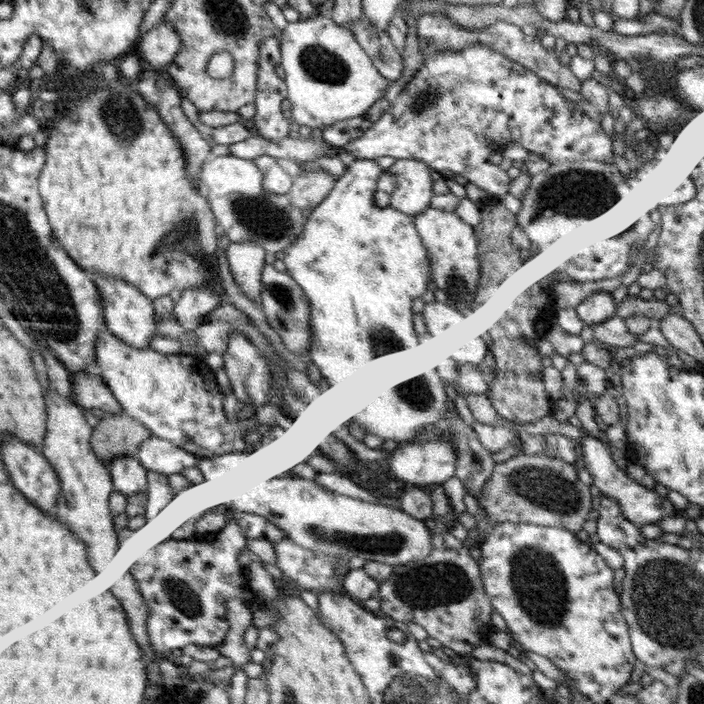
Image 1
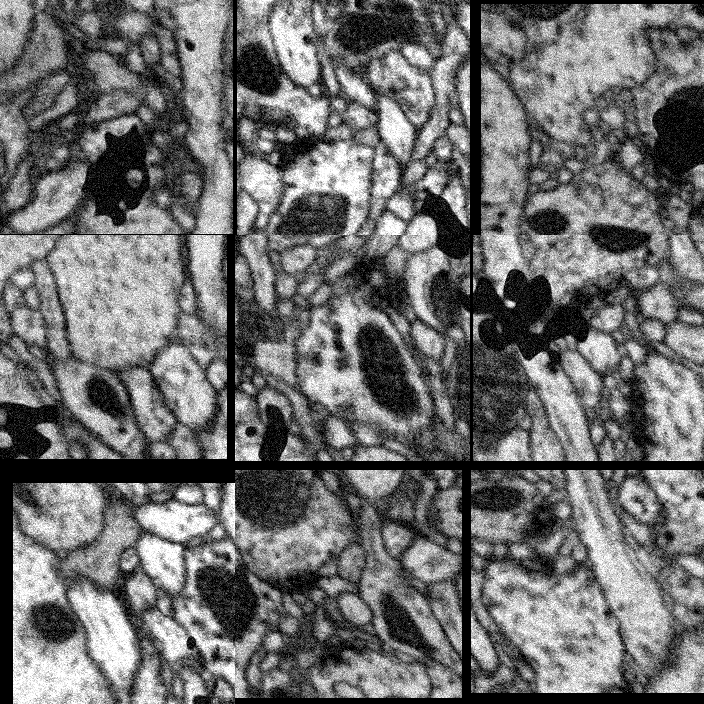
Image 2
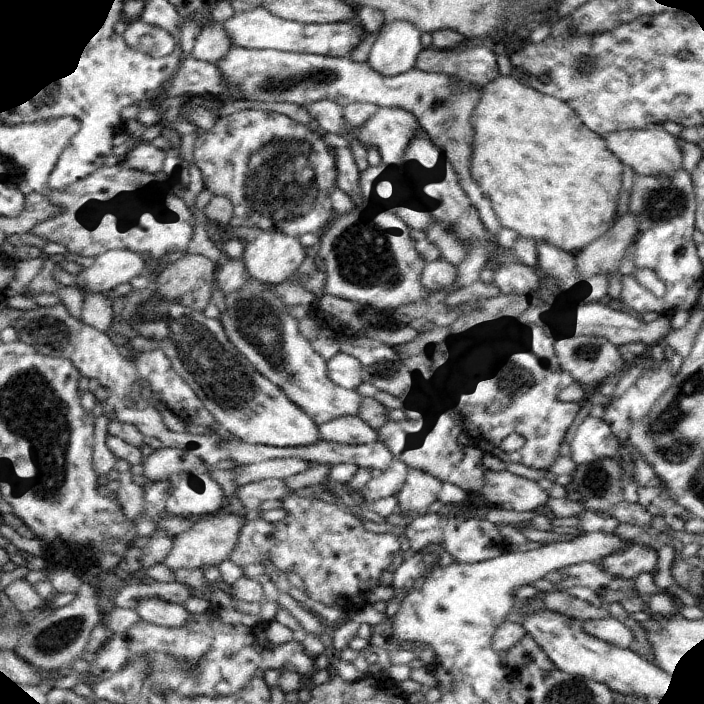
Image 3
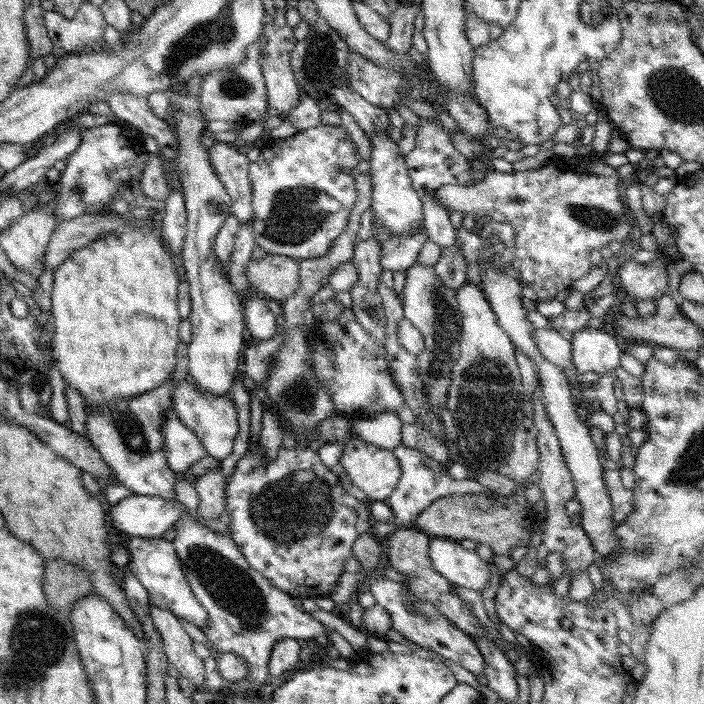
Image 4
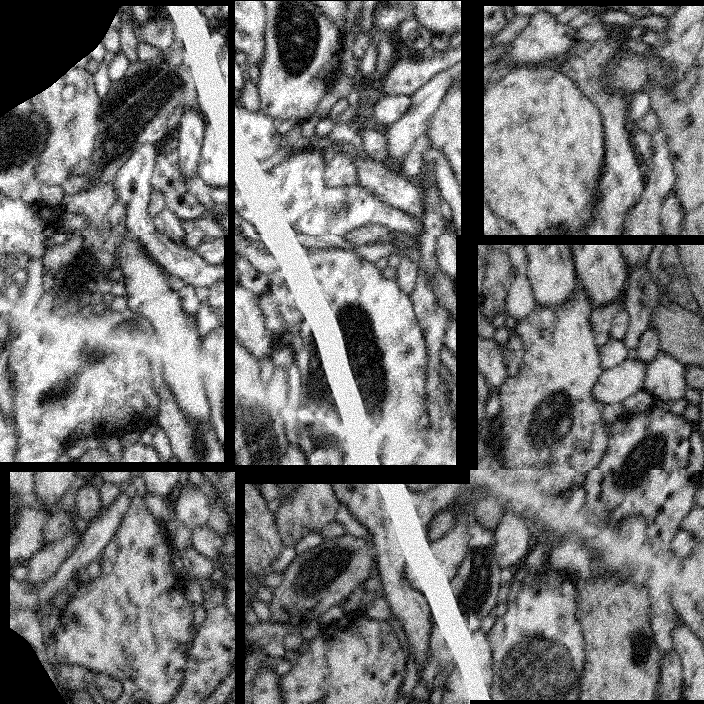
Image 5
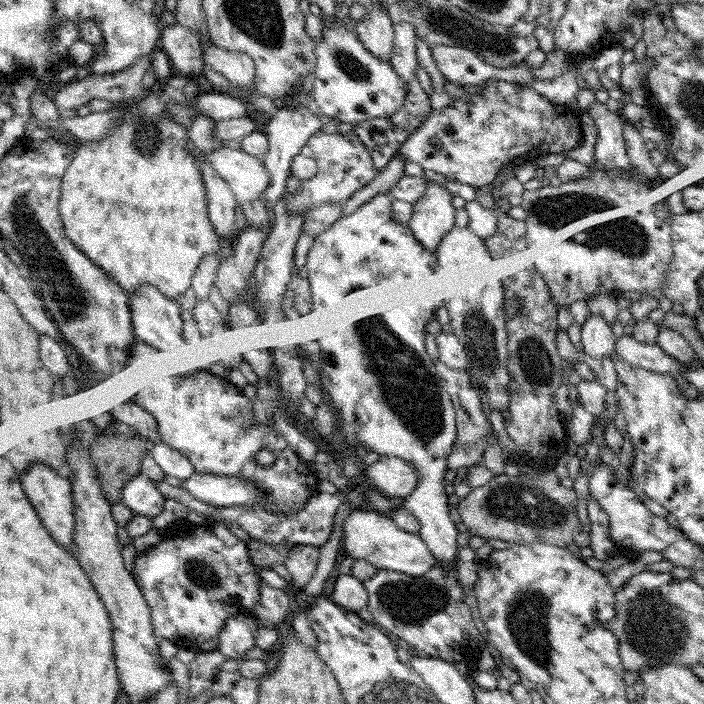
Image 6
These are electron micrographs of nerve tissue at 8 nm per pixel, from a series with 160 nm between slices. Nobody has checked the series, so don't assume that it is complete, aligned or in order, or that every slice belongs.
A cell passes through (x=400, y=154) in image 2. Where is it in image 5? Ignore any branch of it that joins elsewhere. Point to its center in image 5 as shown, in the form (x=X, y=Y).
(x=191, y=128)

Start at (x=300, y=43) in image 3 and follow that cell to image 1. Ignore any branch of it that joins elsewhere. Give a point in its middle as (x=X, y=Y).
(x=129, y=476)

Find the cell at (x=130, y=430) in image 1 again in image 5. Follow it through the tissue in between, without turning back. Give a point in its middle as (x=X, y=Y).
(x=684, y=337)

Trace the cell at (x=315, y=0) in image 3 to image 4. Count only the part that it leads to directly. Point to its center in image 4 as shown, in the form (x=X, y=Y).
(x=184, y=661)

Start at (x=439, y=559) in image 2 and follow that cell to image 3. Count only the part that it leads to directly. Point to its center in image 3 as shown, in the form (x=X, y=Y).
(x=110, y=268)

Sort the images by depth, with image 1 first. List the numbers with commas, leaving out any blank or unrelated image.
1, 6, 5, 2, 4, 3

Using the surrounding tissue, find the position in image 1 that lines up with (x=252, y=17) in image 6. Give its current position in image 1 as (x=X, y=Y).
(x=227, y=31)

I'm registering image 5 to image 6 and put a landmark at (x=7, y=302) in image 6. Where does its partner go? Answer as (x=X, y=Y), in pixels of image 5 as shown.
(x=676, y=148)

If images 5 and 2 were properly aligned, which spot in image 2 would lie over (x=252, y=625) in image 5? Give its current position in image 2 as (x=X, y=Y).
(x=598, y=505)

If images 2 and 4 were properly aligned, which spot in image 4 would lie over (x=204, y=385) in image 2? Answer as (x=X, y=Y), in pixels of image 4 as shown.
(x=210, y=398)

